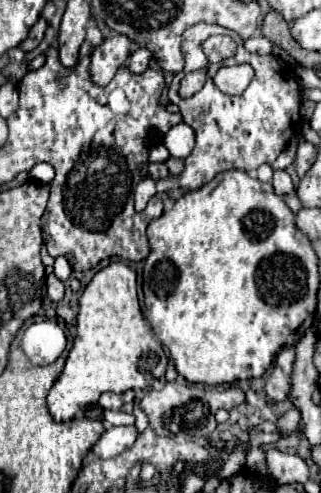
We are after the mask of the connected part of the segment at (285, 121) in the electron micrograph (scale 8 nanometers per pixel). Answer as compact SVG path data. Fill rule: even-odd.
M195 23L187 27L181 35L181 51L185 57L185 67L181 73L173 77L173 83L169 87L169 101L179 105L183 121L195 129L197 143L191 155L185 159L185 169L179 175L165 177L165 179L143 179L139 181L135 189L135 211L141 213L147 205L147 201L155 193L165 193L177 187L187 187L187 189L199 189L201 185L209 183L217 173L227 171L227 169L243 169L243 171L253 171L263 163L273 163L277 155L287 147L287 143L297 135L297 113L301 107L301 87L297 81L297 75L291 69L285 69L279 61L275 61L273 55L251 55L243 47L243 39L221 25L211 25L211 23ZM225 33L233 37L237 43L237 53L231 59L225 59L223 63L251 63L255 67L255 81L243 91L241 95L223 95L215 85L213 85L213 75L221 67L221 63L213 65L207 61L201 43L209 35ZM191 71L205 71L207 81L201 91L191 95L189 99L179 97L179 83L181 79L191 73Z

